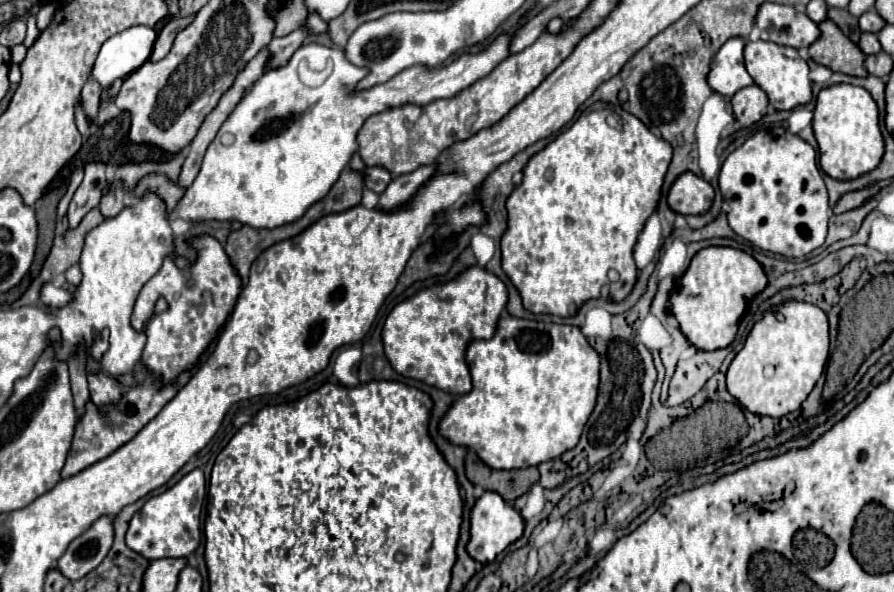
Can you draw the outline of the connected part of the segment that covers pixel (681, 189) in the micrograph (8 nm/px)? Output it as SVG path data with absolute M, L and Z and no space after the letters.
M683 173L669 191L669 207L681 215L703 215L713 205L715 191L709 181L695 173Z

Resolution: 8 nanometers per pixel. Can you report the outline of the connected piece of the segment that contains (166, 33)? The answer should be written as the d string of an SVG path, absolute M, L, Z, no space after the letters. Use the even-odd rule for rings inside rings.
M175 17L175 19L169 19L163 29L159 31L157 39L155 39L155 45L153 45L153 53L149 57L149 61L161 61L171 45L173 45L173 39L175 39L175 33L179 33L179 29L185 29L187 25L191 23L191 17Z

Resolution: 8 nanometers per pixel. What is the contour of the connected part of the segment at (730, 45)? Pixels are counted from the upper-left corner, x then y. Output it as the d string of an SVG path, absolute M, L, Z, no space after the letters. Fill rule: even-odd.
M733 37L715 55L715 61L709 73L709 85L713 87L715 93L733 97L739 89L755 83L745 69L743 49L745 49L745 39Z

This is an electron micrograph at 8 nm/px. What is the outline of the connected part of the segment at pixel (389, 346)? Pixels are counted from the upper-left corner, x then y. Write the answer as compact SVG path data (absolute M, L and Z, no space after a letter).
M469 267L465 273L461 273L457 279L433 287L423 289L417 295L405 299L399 303L387 317L383 325L383 347L385 355L391 363L391 367L409 379L419 379L427 385L433 385L437 389L443 389L451 395L465 395L471 391L471 375L465 361L465 351L473 339L491 339L495 335L495 325L499 315L507 307L507 287L505 283L481 267Z

